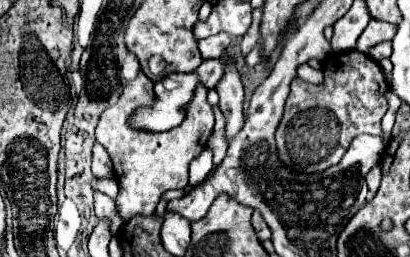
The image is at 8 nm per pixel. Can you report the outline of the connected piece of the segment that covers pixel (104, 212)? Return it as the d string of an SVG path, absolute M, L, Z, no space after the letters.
M101 191L94 192L94 211L97 213L97 217L111 219L111 231L113 231L113 235L115 235L117 229L123 225L123 219L117 215L113 199L109 199L109 197L105 195L105 193L101 193Z

